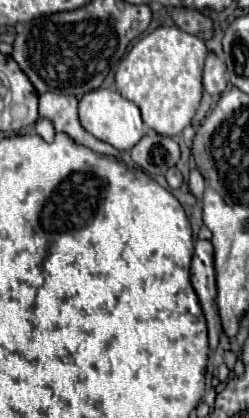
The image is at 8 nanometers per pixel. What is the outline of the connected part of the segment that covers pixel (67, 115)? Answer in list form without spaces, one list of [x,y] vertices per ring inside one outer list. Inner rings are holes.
[[[44,93],[40,95],[40,117],[50,119],[54,129],[58,133],[68,133],[72,141],[78,145],[84,145],[96,153],[120,157],[122,153],[110,147],[108,143],[102,143],[100,139],[92,137],[78,121],[78,101],[72,95],[56,95],[56,93]]]

